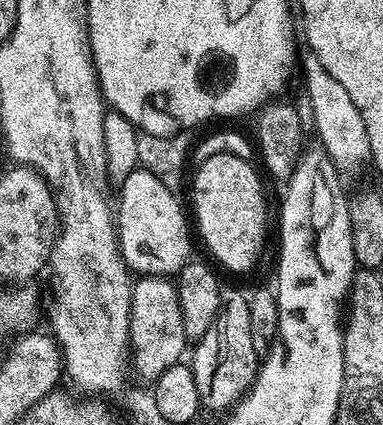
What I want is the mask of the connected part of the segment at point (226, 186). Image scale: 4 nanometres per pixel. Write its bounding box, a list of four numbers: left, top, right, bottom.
[193,153,265,273]

